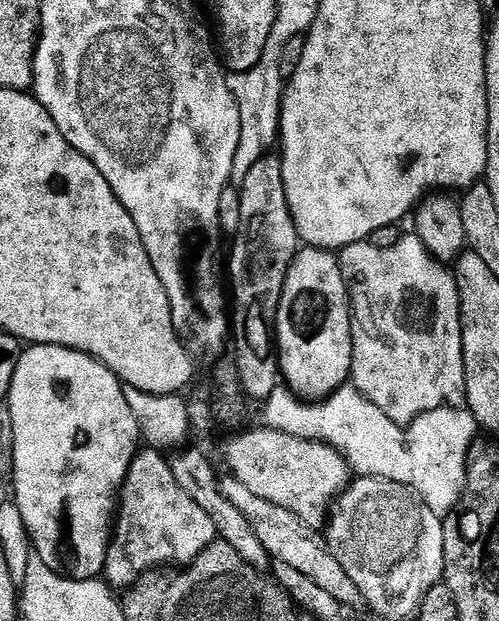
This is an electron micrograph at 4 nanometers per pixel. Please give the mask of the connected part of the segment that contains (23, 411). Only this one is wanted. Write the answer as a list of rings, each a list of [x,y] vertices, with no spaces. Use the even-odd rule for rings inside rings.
[[[33,344],[25,347],[20,353],[20,359],[16,362],[16,369],[12,375],[12,385],[6,397],[9,406],[10,417],[13,418],[14,428],[14,464],[10,475],[10,488],[14,493],[14,503],[22,514],[22,522],[25,523],[25,530],[28,531],[28,538],[31,540],[31,547],[35,555],[40,557],[42,562],[50,570],[54,570],[59,576],[66,576],[70,580],[94,580],[103,573],[104,563],[108,557],[108,545],[114,531],[114,517],[118,512],[118,497],[121,488],[124,486],[124,479],[135,458],[140,436],[142,440],[142,424],[138,419],[136,411],[128,401],[128,392],[125,385],[117,378],[101,360],[95,360],[93,356],[85,352],[75,352],[73,348],[63,348],[53,344]]]

